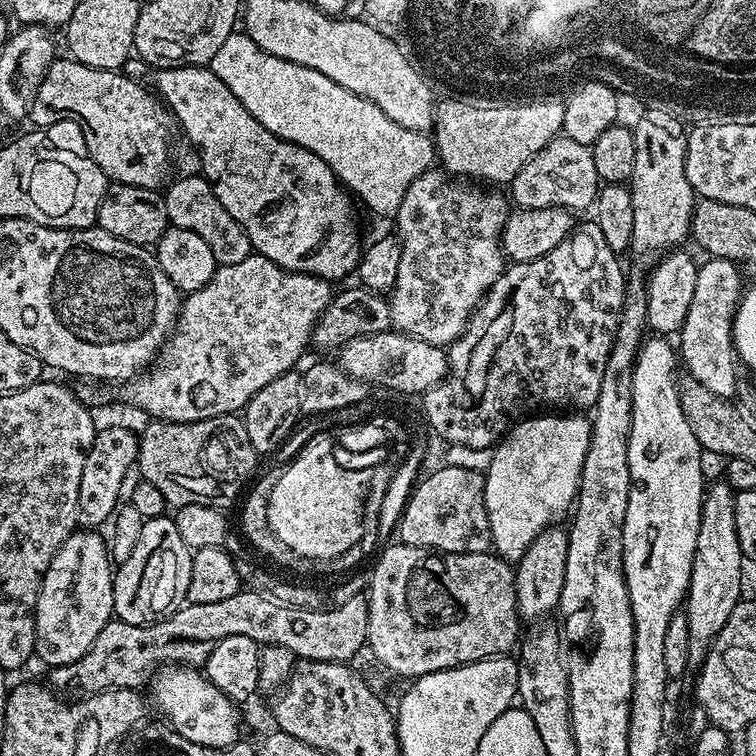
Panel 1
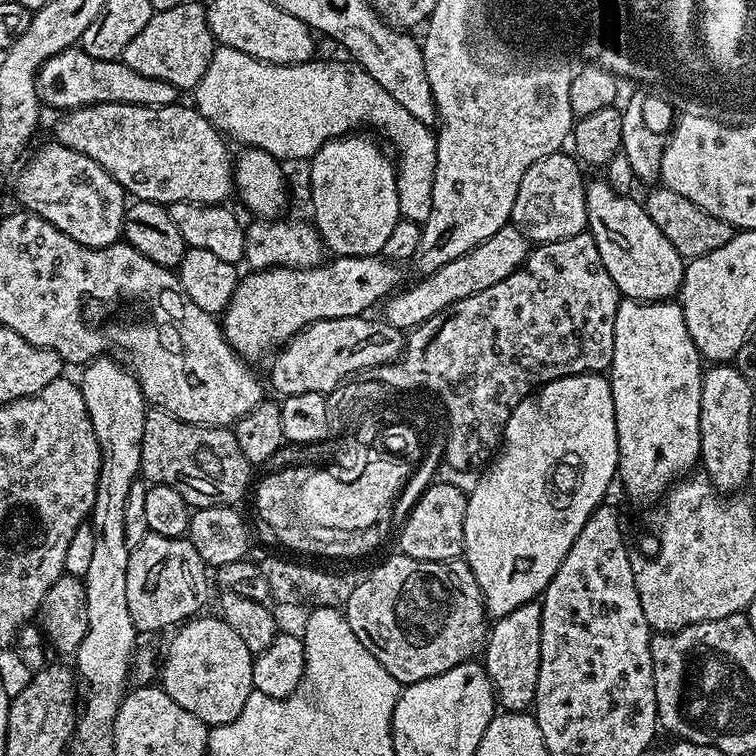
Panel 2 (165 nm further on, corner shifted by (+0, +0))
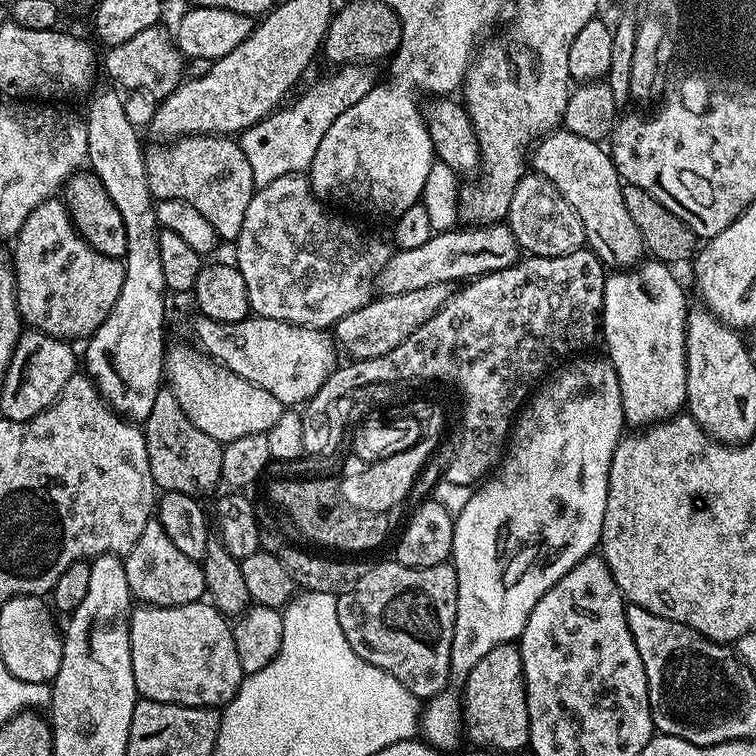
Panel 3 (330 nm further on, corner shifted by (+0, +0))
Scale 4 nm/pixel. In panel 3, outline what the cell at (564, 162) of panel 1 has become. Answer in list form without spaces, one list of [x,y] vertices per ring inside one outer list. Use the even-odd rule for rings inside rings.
[[[526,174],[510,198],[510,210],[506,217],[508,228],[514,234],[517,245],[525,253],[534,256],[561,256],[585,247],[584,227],[576,211],[557,188],[539,174]]]

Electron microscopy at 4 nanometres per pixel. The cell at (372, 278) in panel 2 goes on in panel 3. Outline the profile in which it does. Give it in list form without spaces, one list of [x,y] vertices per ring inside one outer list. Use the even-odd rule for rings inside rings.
[[[507,223],[476,226],[470,232],[437,232],[414,250],[396,250],[374,276],[374,288],[381,297],[406,294],[406,290],[422,290],[422,286],[447,284],[452,280],[468,280],[487,276],[517,263],[518,245]]]

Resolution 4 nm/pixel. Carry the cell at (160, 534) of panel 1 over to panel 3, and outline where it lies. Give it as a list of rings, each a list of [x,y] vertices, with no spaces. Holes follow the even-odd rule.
[[[155,518],[146,522],[142,536],[138,538],[138,542],[135,542],[134,548],[123,557],[123,562],[128,591],[141,605],[154,608],[173,608],[183,604],[195,604],[205,599],[203,567],[197,561],[186,558],[186,554],[182,554],[182,550],[178,550],[178,546],[174,546],[174,542],[170,542],[166,530],[162,530],[160,521]]]

